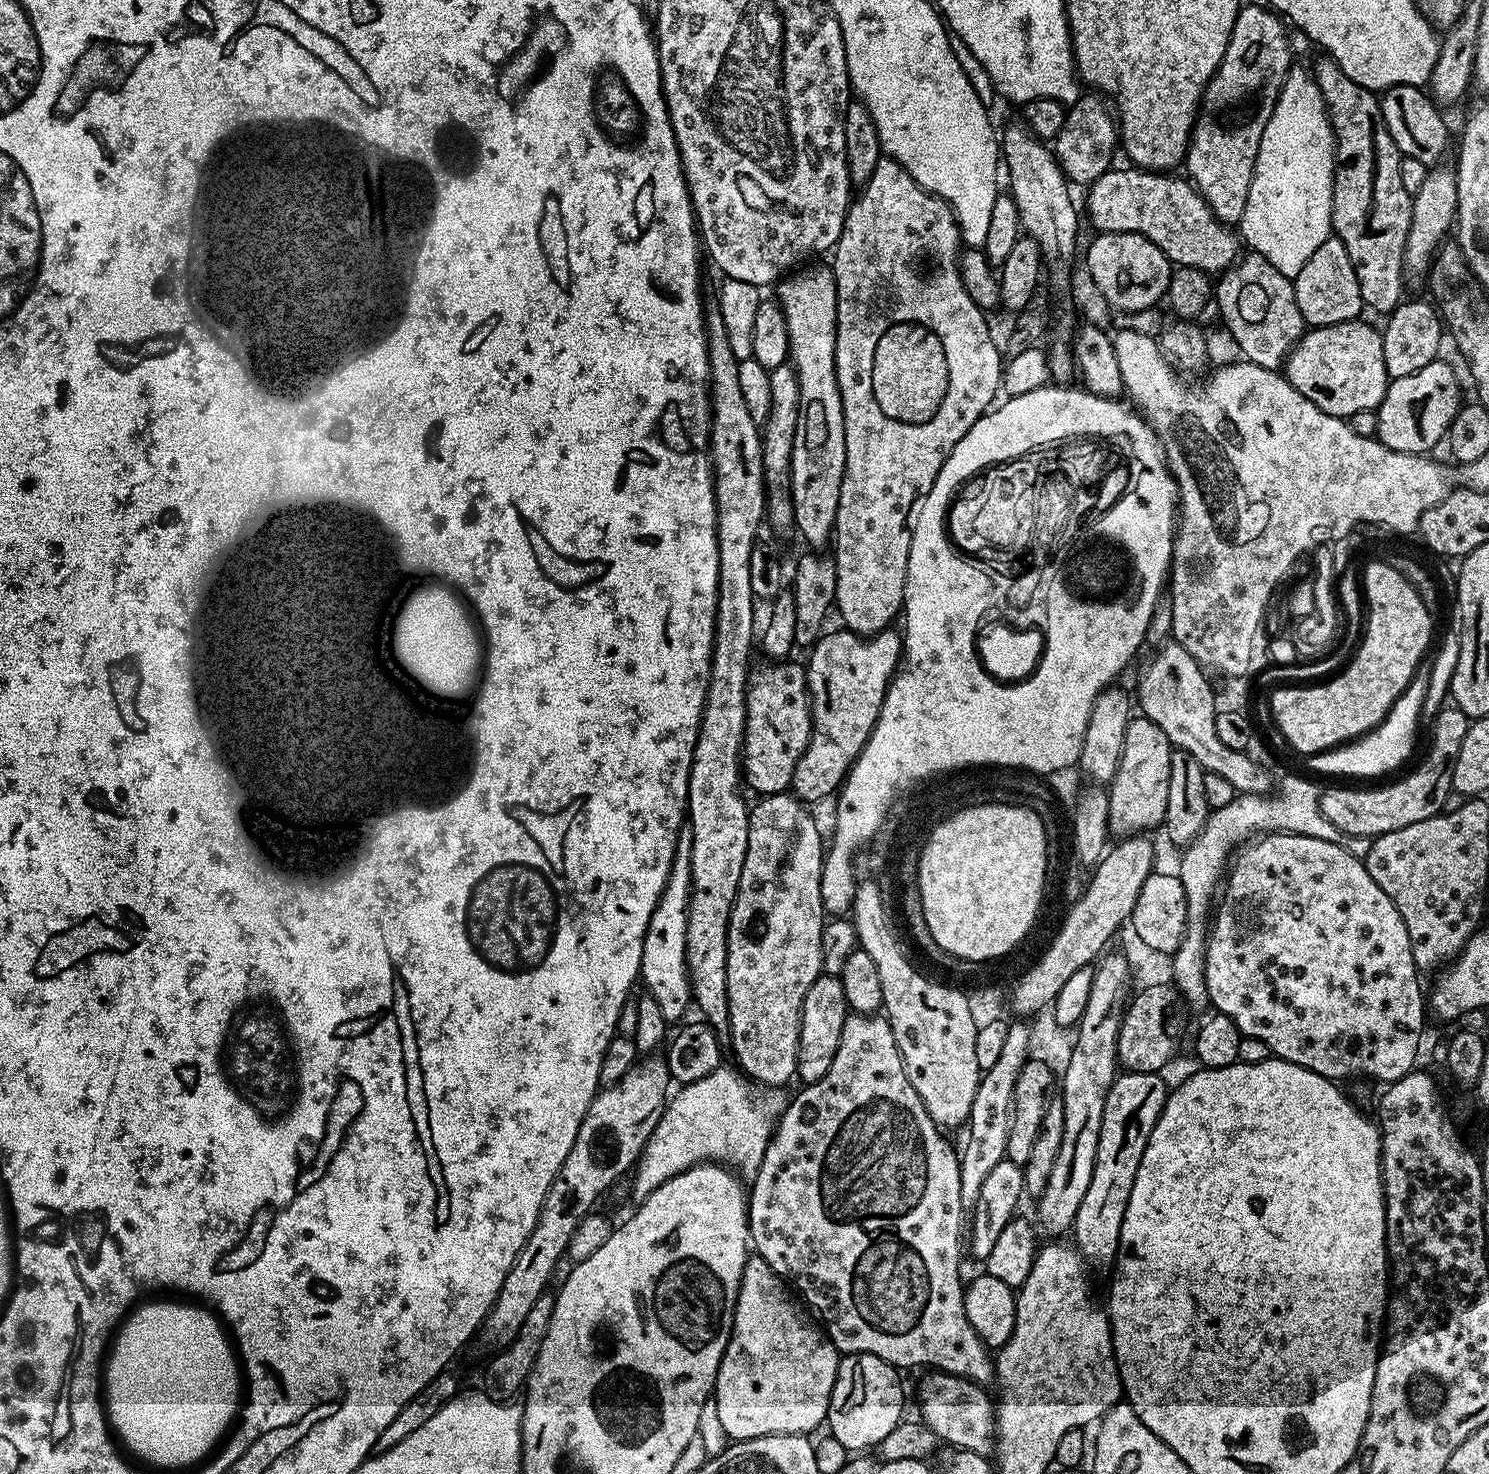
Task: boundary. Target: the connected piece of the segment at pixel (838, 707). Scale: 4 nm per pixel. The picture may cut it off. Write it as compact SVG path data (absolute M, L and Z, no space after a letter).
M889 626L873 636L860 636L856 632L825 631L807 653L808 695L812 705L812 737L794 770L791 791L797 800L824 800L843 784L852 763L860 757L870 734L876 728L876 719L882 710L888 681L896 671L902 655L902 636L895 627Z

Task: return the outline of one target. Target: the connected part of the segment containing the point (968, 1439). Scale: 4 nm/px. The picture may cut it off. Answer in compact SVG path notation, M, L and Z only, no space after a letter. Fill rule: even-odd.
M932 1372L920 1386L919 1419L951 1447L970 1449L976 1454L991 1457L995 1453L995 1407L981 1385L962 1376Z

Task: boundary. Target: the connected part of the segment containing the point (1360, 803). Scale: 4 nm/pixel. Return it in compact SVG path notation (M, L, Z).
M1449 706L1442 709L1432 728L1432 745L1424 761L1409 776L1381 788L1325 787L1320 793L1322 814L1346 834L1373 838L1390 830L1402 830L1402 826L1411 826L1413 822L1422 822L1422 818L1437 816L1445 811L1447 804L1444 803L1452 792L1454 762L1458 762L1458 750L1462 750L1462 738L1466 738L1469 723L1470 717L1461 708Z

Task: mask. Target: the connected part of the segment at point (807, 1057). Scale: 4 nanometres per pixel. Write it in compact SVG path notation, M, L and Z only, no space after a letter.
M821 975L806 990L800 1015L800 1037L798 1038L798 1066L796 1075L805 1085L816 1084L830 1070L834 1054L838 1054L838 1038L842 1038L842 1026L850 1015L846 993L842 990L839 976Z

